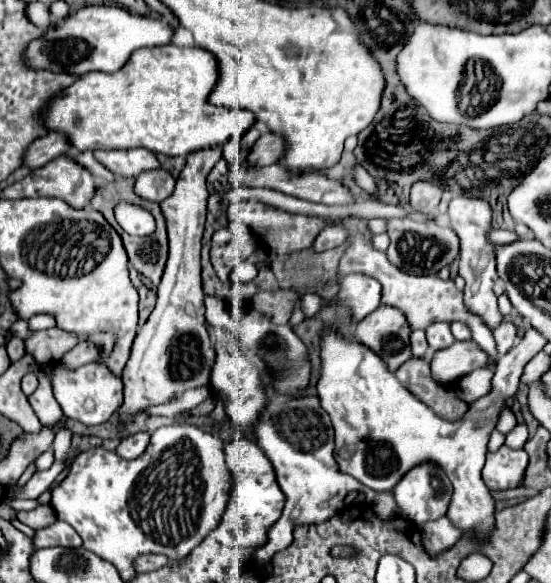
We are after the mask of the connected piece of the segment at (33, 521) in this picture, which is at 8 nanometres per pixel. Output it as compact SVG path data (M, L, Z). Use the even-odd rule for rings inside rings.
M43 504L28 512L18 512L17 519L24 524L28 524L34 530L40 530L40 528L50 526L52 522L56 522L56 514L54 514L50 505Z

